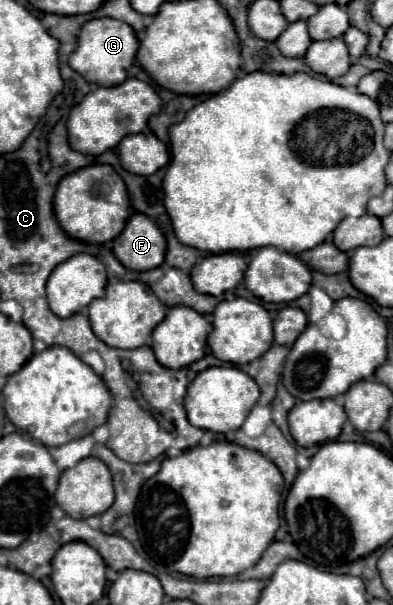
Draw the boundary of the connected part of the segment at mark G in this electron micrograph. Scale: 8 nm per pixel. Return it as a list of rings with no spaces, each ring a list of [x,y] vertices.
[[[92,18],[82,26],[78,34],[78,46],[70,54],[68,64],[90,84],[114,86],[122,84],[122,80],[128,78],[128,68],[134,64],[136,50],[138,50],[138,38],[132,26],[114,18]]]

